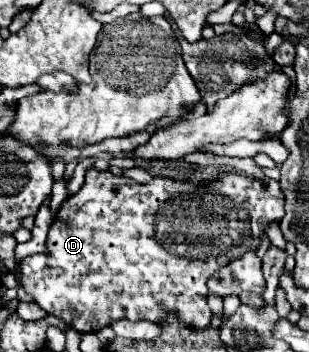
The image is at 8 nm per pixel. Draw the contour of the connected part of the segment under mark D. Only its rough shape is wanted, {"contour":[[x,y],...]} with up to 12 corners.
{"contour":[[86,172],[20,262],[88,334],[172,310],[282,220],[276,180]]}

